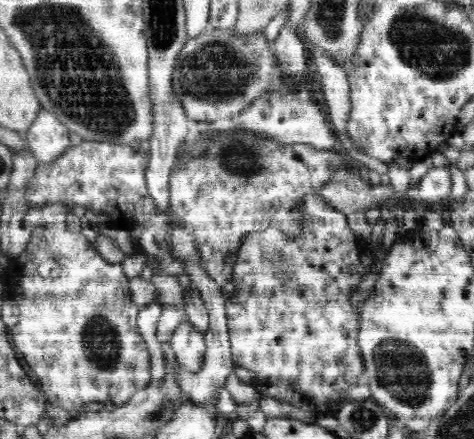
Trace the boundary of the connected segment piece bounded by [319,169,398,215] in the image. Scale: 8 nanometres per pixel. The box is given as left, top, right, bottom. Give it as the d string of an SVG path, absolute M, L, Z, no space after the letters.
M346 169L334 172L332 180L319 190L319 195L332 208L344 215L364 213L374 205L381 205L386 199L397 196L392 185L371 185L363 181L356 172Z

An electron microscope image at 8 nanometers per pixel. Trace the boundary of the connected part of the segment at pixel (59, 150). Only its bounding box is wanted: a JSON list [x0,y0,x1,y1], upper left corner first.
[28,109,71,164]

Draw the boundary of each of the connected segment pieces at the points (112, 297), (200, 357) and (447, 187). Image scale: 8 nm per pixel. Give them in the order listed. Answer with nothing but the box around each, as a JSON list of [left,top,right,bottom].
[[8,203,151,411],[170,321,205,373],[406,167,451,204]]

